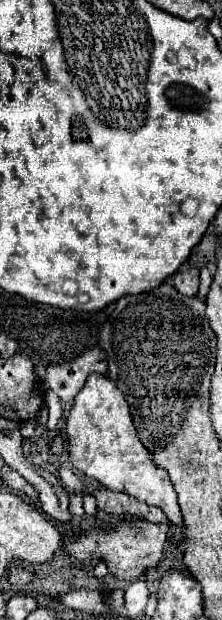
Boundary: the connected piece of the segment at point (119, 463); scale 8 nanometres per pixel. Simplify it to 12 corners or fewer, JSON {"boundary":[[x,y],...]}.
{"boundary":[[87,377],[65,429],[69,461],[183,529],[167,471],[123,393]]}

